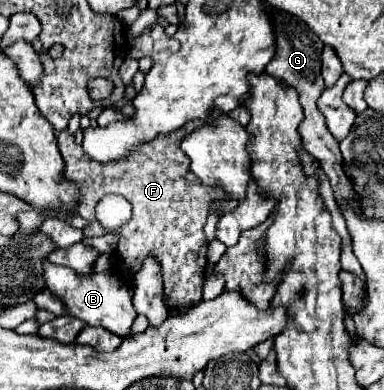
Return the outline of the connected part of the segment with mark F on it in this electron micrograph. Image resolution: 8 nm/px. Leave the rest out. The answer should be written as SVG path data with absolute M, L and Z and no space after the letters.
M198 120L186 122L182 130L176 130L174 136L170 138L156 138L150 142L150 146L142 146L142 150L134 150L130 158L124 158L122 162L112 162L112 166L98 166L92 158L86 158L82 147L76 143L74 136L65 128L58 136L57 143L62 158L64 158L64 176L68 182L74 182L78 186L78 204L72 208L76 214L80 214L84 220L88 220L88 226L84 230L92 230L98 226L94 218L94 206L98 200L106 194L122 194L130 204L132 204L132 220L118 228L118 250L114 252L114 270L120 274L120 278L128 284L132 284L134 274L142 268L142 262L152 256L160 262L162 266L162 278L164 278L164 302L170 314L184 314L192 306L196 306L202 300L202 286L204 286L204 270L206 270L206 236L204 236L204 224L208 216L208 206L212 200L224 200L218 190L210 190L208 186L202 186L198 178L190 172L188 164L190 160L186 154L180 150L180 142L184 140L182 136L192 134L198 130L202 124Z

